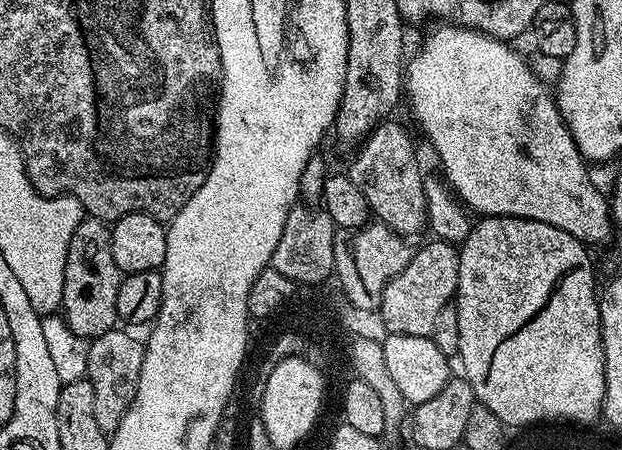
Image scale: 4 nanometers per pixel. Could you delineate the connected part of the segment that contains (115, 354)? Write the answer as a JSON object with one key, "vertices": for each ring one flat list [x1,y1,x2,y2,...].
{"vertices":[[116,328,97,336,88,345,86,377,95,390,95,420,99,422,101,430,111,434,118,428,135,396,135,387,138,386,139,373,143,366,144,343,123,331,123,328]]}

